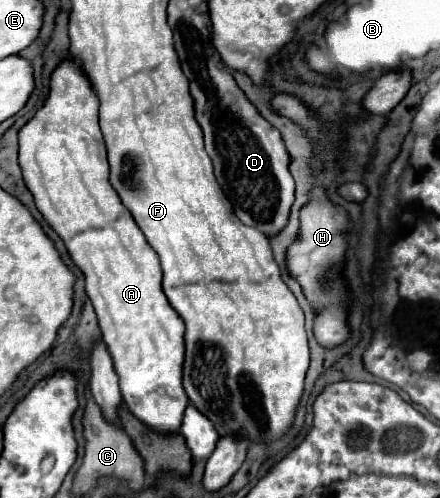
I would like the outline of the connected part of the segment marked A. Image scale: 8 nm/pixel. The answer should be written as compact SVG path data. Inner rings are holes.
M73 59L61 63L51 75L51 91L45 105L19 131L19 165L23 169L25 185L35 197L39 213L63 239L73 263L85 275L85 289L95 307L103 343L109 347L109 355L113 355L125 405L133 411L133 415L137 415L137 419L149 423L153 431L179 431L185 407L189 405L189 397L181 387L185 323L181 323L181 317L169 307L169 301L161 291L163 273L157 253L147 245L147 239L129 215L129 209L121 203L109 183L109 165L103 135L99 131L97 109L97 95L79 65L73 63Z

